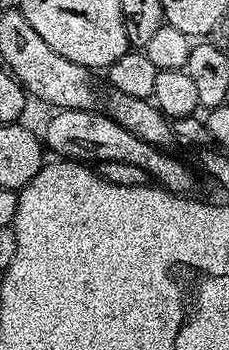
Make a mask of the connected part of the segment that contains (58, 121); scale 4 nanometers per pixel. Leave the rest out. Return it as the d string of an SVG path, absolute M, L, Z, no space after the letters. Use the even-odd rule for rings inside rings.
M56 110L55 115L41 131L48 152L56 151L56 156L67 161L86 161L98 165L105 161L126 161L128 165L137 165L145 169L148 180L158 186L172 191L175 195L190 196L195 187L195 175L179 159L174 159L168 150L149 145L149 141L141 141L141 137L133 137L129 129L117 125L117 121L106 113L93 111ZM47 138L47 139L46 139ZM88 159L88 160L87 160Z

